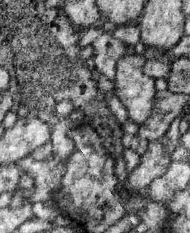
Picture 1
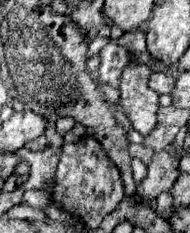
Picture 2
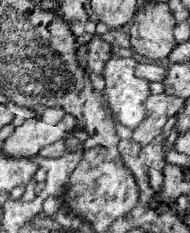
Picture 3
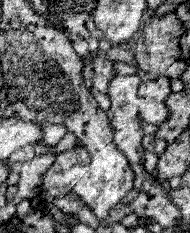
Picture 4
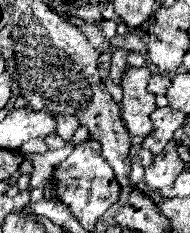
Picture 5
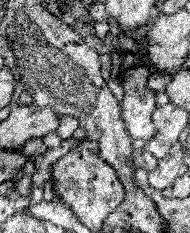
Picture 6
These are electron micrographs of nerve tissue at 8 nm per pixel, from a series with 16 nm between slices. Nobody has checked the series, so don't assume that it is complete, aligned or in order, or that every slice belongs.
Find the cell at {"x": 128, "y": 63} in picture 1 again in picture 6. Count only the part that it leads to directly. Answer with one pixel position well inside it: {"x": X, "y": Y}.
{"x": 138, "y": 104}

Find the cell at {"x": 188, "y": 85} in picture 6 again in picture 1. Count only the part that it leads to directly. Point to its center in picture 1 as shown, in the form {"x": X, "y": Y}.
{"x": 184, "y": 79}

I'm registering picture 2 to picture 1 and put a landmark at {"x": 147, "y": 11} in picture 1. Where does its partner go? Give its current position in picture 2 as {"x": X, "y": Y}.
{"x": 155, "y": 14}

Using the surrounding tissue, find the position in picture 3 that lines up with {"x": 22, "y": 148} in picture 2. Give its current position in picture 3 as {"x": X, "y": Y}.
{"x": 36, "y": 154}

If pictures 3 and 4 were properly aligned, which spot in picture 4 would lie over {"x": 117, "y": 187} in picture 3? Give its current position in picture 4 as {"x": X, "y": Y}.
{"x": 113, "y": 171}

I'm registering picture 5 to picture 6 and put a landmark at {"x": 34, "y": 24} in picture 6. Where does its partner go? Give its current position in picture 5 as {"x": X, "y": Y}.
{"x": 41, "y": 25}

